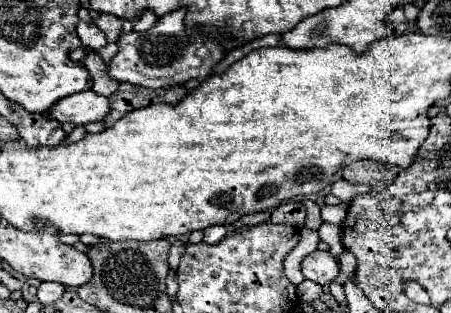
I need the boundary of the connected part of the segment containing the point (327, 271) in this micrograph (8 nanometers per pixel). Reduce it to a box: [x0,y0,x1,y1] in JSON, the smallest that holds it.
[301,250,339,286]

